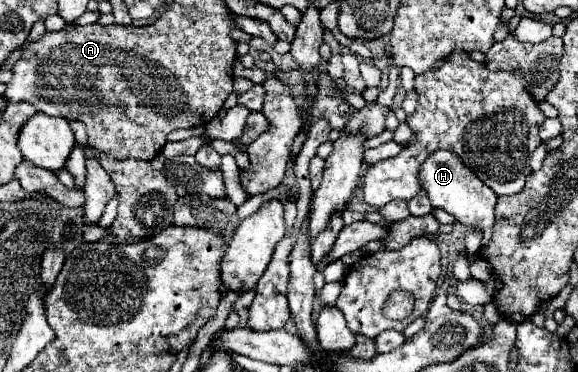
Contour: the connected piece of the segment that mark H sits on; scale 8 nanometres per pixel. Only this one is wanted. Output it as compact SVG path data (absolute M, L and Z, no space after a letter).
M438 150L430 154L430 158L426 158L426 162L422 164L420 184L426 190L432 206L444 208L446 212L450 212L456 218L456 222L460 222L462 226L474 228L480 232L484 232L484 228L494 226L494 208L496 208L498 196L478 176L474 176L462 164L462 160L456 158L456 154L450 154L446 150Z

